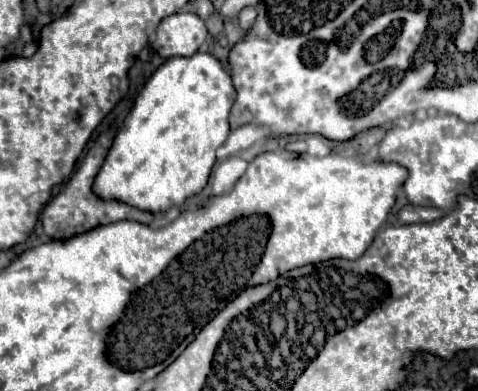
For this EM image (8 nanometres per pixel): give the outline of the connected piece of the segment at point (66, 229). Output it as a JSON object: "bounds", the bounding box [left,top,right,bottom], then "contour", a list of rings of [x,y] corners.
{"bounds":[42,127,154,241],"contour":[[[108,127],[106,133],[100,133],[94,141],[94,145],[88,149],[84,161],[80,163],[80,167],[76,169],[76,173],[70,177],[70,181],[66,183],[66,187],[58,193],[58,197],[54,197],[42,211],[42,227],[44,233],[54,239],[54,241],[62,241],[62,239],[70,239],[74,235],[86,233],[98,225],[108,225],[108,223],[116,223],[122,219],[130,219],[130,221],[138,221],[138,223],[152,223],[154,221],[154,213],[148,211],[140,211],[136,207],[130,207],[122,201],[114,201],[114,199],[100,199],[94,191],[92,191],[92,183],[94,177],[98,175],[106,153],[112,145],[112,139],[116,135],[116,127]]]}

